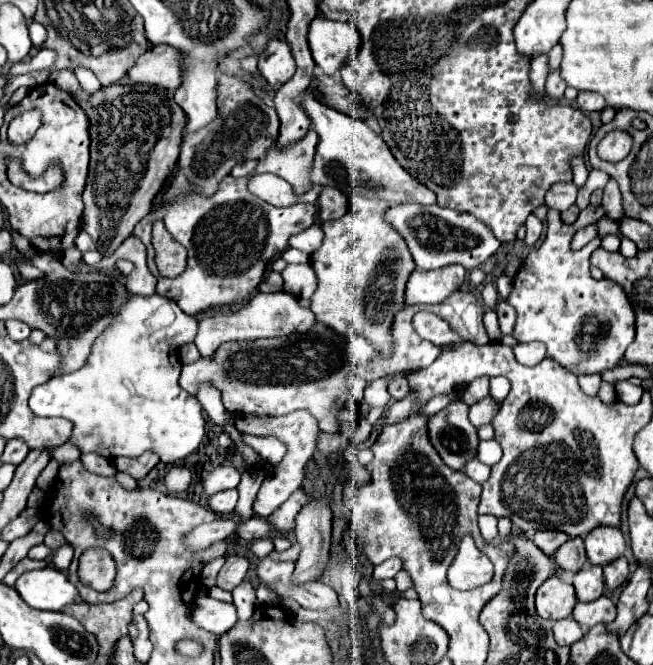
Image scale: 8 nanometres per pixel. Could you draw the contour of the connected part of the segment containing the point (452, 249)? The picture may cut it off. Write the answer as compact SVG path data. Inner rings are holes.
M415 202L391 206L385 210L387 224L397 228L403 240L409 246L409 252L421 270L435 270L447 264L461 264L467 270L477 268L483 260L487 260L499 248L499 240L495 240L491 228L487 228L481 220L471 214L459 214L449 208L441 208L437 204L423 206Z

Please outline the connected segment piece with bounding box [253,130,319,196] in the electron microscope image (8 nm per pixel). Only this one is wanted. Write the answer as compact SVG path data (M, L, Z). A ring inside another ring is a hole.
M309 130L307 136L303 140L299 140L297 144L293 144L291 148L269 150L267 156L259 160L253 174L259 174L259 172L277 174L283 180L291 182L295 194L301 196L301 194L309 192L313 186L311 184L311 166L313 166L317 142L319 142L319 136L313 130Z

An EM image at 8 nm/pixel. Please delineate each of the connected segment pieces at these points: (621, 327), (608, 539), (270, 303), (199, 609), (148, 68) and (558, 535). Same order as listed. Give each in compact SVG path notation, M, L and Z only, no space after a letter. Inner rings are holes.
M587 206L581 210L575 224L565 224L557 210L547 212L547 236L543 244L537 250L531 250L527 258L523 260L519 272L513 278L513 290L507 298L507 302L517 310L517 322L513 328L513 338L517 342L543 342L547 346L547 356L567 368L569 372L577 374L601 374L603 370L615 368L619 360L625 354L625 348L635 338L635 314L633 308L621 290L619 284L611 280L593 280L589 274L589 256L595 248L599 248L599 242L589 242L583 250L571 250L571 240L575 232L587 224L595 224L605 216L605 210L601 206Z
M613 526L593 528L583 540L585 540L585 548L587 548L587 560L591 564L599 564L599 566L605 566L611 560L619 558L627 546L623 532Z
M269 272L269 276L259 284L259 292L251 296L245 304L229 312L211 312L199 320L199 330L195 336L195 346L199 348L201 356L211 356L223 342L229 340L257 340L257 338L277 338L287 336L293 332L307 332L315 324L315 316L311 310L301 308L297 298L283 290L283 278L279 272ZM273 292L273 294L263 294Z
M199 596L193 604L191 620L197 626L205 628L207 632L213 632L213 634L221 636L223 632L227 632L235 626L237 612L235 612L233 604L219 602L219 600L213 600L209 596Z
M165 44L153 46L137 60L127 76L137 84L161 86L173 98L183 80L183 52L177 52L177 48Z
M539 530L533 534L535 546L541 548L547 556L553 556L553 552L567 540L569 540L569 536L563 532L557 532L557 530Z

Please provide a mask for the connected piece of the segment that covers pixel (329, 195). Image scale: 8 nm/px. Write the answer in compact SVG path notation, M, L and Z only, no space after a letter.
M325 186L319 200L317 200L317 204L319 204L319 220L321 222L337 220L347 212L347 198L337 188Z

